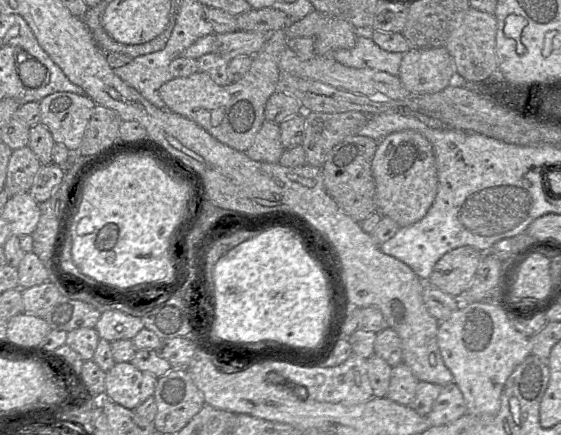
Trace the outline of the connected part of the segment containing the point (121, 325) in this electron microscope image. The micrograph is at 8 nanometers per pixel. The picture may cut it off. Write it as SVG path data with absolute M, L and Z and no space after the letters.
M120 310L102 312L95 326L99 338L110 343L116 340L132 340L143 328L141 317L132 316Z

